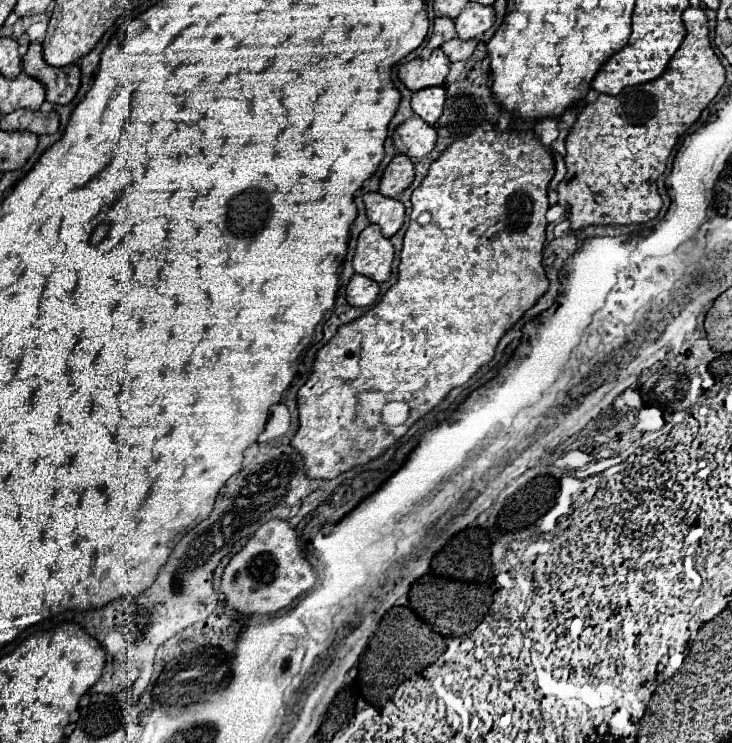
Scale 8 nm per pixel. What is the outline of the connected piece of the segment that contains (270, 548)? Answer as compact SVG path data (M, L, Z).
M268 520L256 530L246 546L234 554L224 568L220 592L228 606L240 614L276 614L286 608L294 598L308 592L316 582L312 566L302 556L298 536L284 520Z

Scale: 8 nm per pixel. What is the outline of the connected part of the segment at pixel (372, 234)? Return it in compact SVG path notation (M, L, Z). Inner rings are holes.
M370 224L360 232L354 256L354 270L358 274L382 284L390 278L392 258L394 258L394 248L390 240L380 234L380 226Z

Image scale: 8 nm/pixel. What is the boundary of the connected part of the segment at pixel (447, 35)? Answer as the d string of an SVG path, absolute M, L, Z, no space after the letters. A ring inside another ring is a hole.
M436 18L434 20L434 28L432 28L432 34L422 50L422 58L428 58L432 54L432 50L440 48L446 40L454 38L456 36L456 30L454 30L454 20L452 18Z

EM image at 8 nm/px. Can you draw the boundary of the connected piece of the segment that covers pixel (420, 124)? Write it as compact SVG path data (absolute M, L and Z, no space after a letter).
M412 116L394 132L394 146L410 158L422 158L432 150L434 144L436 130L430 124L426 124L420 116Z

